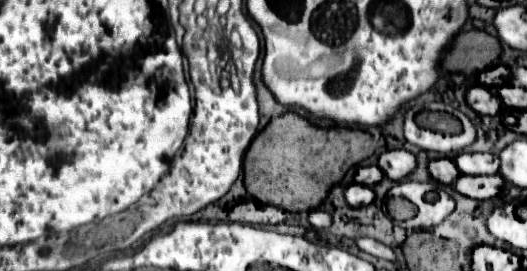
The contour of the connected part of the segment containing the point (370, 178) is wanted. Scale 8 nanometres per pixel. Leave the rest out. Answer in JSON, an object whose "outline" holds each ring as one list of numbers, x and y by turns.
{"outline":[[360,166,360,168,356,170,354,182,366,184,366,186,376,186,382,178,384,178,384,172,382,172,378,166]]}

